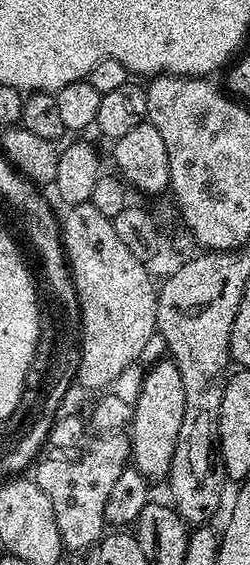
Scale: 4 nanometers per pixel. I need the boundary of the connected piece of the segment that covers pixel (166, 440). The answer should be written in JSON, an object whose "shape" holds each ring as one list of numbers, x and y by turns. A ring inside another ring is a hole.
{"shape":[[169,357,150,364,146,370,139,396,133,399,129,424,130,462,134,470,147,478,148,484,155,485,166,480,177,449,177,433,181,433,181,421,185,421,185,381,181,381,181,369,177,369]]}

